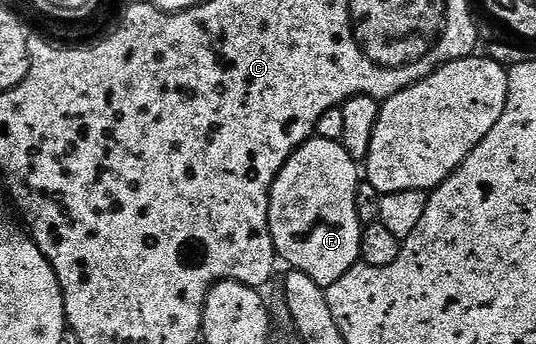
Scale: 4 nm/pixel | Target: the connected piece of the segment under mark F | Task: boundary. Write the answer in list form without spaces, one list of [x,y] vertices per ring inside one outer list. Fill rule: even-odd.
[[[316,136],[299,146],[285,162],[271,188],[269,231],[278,260],[288,261],[291,269],[305,271],[305,275],[309,275],[313,283],[324,287],[337,283],[341,275],[360,264],[359,248],[363,234],[363,225],[357,215],[357,187],[360,180],[360,166],[340,142]]]

